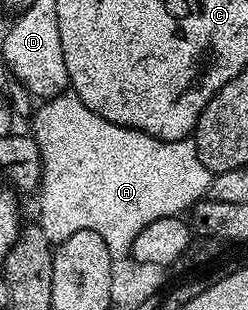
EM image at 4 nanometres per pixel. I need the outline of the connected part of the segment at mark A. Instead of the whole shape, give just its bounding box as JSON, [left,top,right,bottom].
[31,90,211,257]

